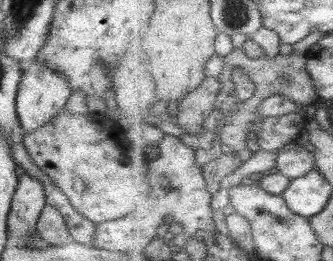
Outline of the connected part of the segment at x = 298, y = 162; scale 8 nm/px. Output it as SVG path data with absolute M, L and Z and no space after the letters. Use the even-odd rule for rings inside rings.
M295 146L293 149L280 149L277 159L278 172L288 176L290 180L307 176L316 168L313 151Z

